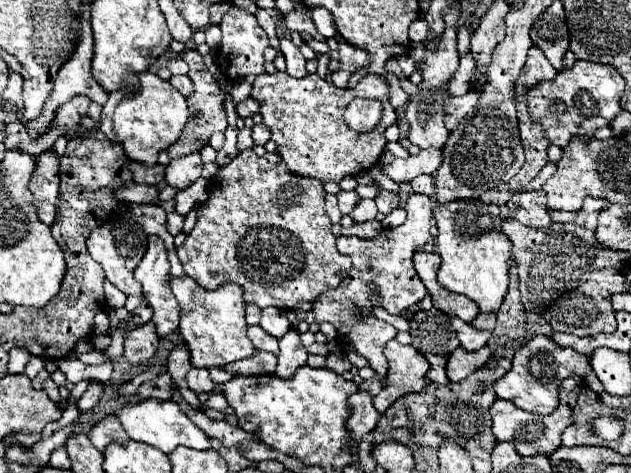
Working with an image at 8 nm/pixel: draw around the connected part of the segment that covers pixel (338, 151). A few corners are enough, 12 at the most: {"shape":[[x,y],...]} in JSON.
{"shape":[[317,73],[255,77],[251,97],[287,169],[321,183],[369,171],[397,115],[347,129],[353,89]]}

